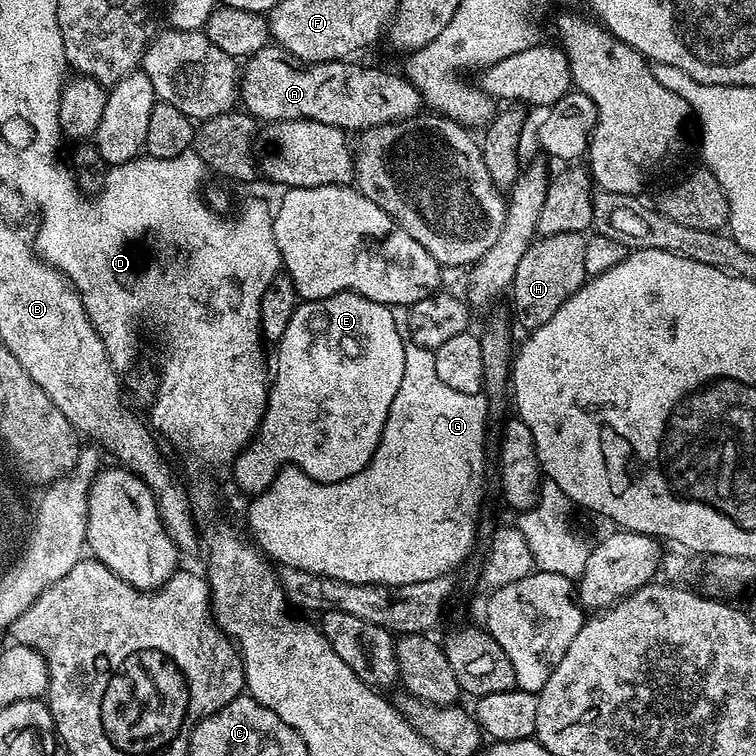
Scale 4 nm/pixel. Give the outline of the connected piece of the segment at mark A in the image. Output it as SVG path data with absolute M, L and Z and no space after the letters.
M279 46L263 48L243 61L239 103L260 122L313 120L345 130L393 124L421 111L420 91L403 75L352 63L356 62L331 60L310 65L289 58Z

